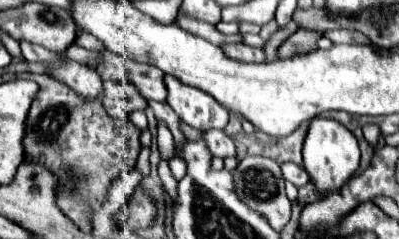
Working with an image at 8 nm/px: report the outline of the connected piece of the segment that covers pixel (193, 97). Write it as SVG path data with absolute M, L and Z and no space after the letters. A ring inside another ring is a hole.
M167 75L167 103L173 107L173 111L181 117L183 123L207 131L207 129L223 129L229 121L229 111L219 105L209 93L203 93L201 89L183 85L179 79Z

